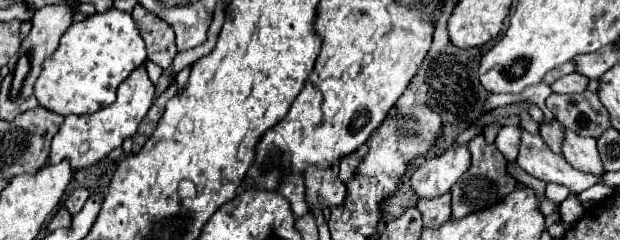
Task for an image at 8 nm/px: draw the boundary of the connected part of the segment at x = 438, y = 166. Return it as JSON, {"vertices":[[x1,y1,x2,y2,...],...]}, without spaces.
{"vertices":[[451,144,441,156,425,160,425,164,413,172,411,188,419,198,435,198,451,190,451,186,471,166,471,154,467,144]]}

